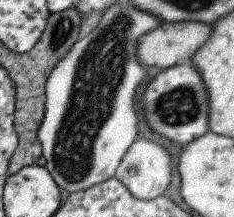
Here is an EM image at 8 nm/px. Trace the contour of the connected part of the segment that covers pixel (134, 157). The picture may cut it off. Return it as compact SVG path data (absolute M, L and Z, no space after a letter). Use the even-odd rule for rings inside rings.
M137 137L124 152L113 176L134 199L154 199L170 183L170 157L164 147Z

